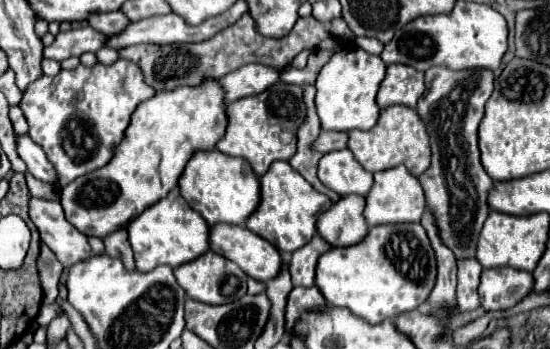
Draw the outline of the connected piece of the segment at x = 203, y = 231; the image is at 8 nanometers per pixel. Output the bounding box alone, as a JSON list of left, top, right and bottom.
[127,188,209,272]

